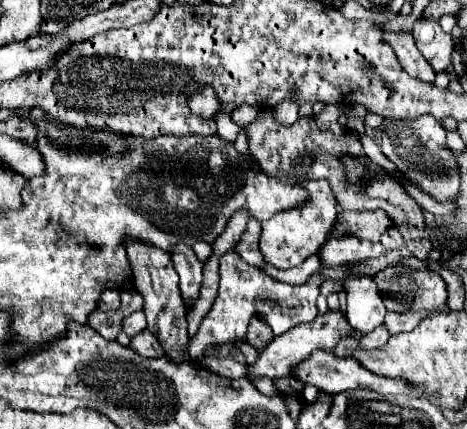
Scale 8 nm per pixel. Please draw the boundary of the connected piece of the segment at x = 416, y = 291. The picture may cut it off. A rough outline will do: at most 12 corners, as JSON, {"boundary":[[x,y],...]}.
{"boundary":[[389,266],[373,276],[393,312],[439,312],[437,272]]}

